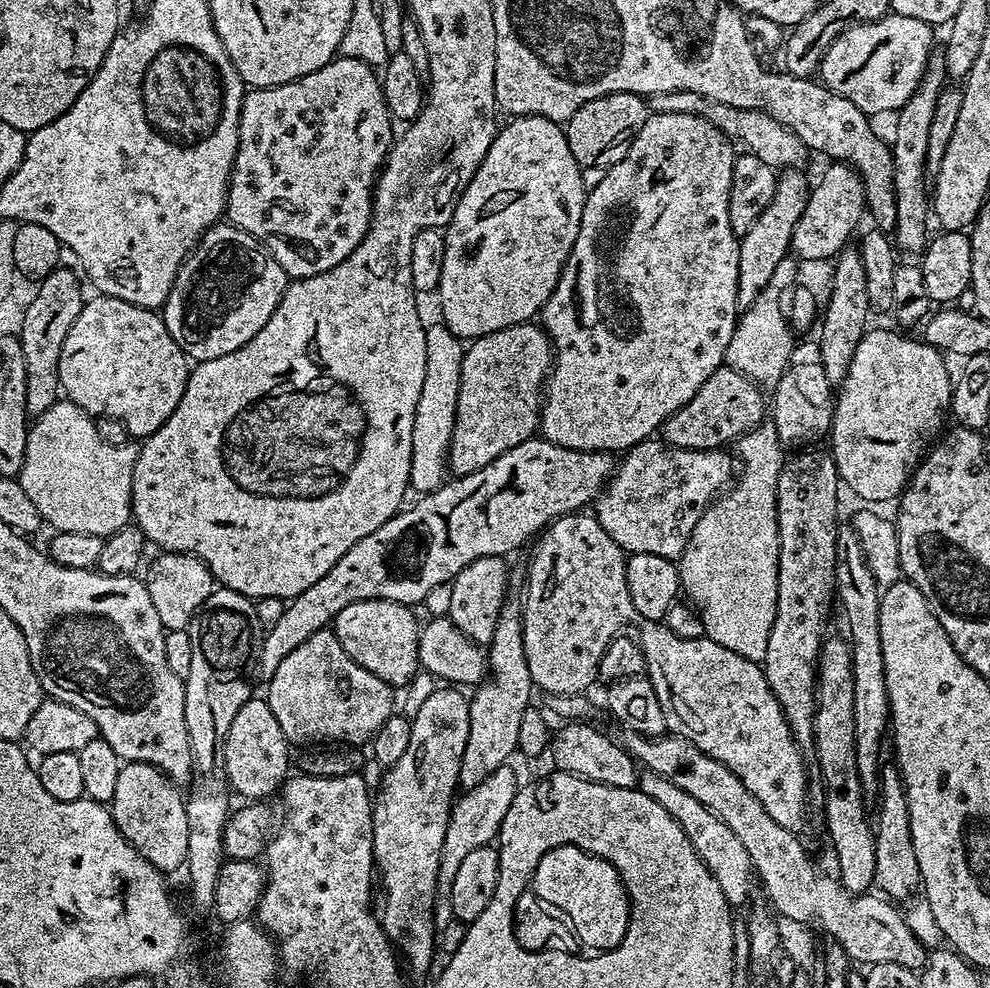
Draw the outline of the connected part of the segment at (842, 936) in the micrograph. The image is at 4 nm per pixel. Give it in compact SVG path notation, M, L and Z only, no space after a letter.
M629 731L623 735L622 746L634 760L647 771L666 778L666 782L674 782L674 786L686 790L686 794L698 798L710 814L722 818L722 822L734 830L742 846L746 846L746 854L750 854L752 871L759 887L761 884L768 895L767 903L779 915L807 926L814 925L817 920L832 935L831 939L842 946L848 959L857 965L897 964L913 970L923 969L926 949L911 932L911 923L904 921L903 914L896 909L899 907L883 895L854 895L844 889L838 879L816 876L815 866L800 845L801 837L789 828L778 826L778 822L766 814L762 802L742 786L726 765L702 754L698 746L680 736L665 734L649 738L640 732Z

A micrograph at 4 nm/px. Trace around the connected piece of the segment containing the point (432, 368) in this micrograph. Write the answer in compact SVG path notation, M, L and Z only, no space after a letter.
M443 322L429 323L426 334L426 378L422 394L418 394L418 410L414 410L414 434L410 450L410 484L417 493L432 492L446 480L448 447L454 434L454 418L458 406L458 382L462 374L465 345Z

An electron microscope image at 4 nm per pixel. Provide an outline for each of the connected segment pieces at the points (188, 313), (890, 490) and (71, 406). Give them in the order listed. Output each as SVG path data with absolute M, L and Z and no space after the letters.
M217 222L201 234L196 247L181 264L162 309L164 325L189 361L222 358L222 354L230 354L246 346L246 342L250 342L250 338L254 338L254 334L270 322L289 283L290 277L284 273L282 266L278 266L276 259L261 248L256 239L246 234L246 230L227 222Z
M875 326L865 331L854 356L850 358L850 368L838 386L832 405L830 453L837 464L839 479L843 487L848 487L858 499L873 500L876 504L883 500L895 501L903 492L922 459L922 453L933 438L941 435L945 427L944 416L946 420L952 407L954 381L947 376L946 366L943 365L944 353L925 344L923 339L911 340L910 335L896 332L887 332Z
M57 399L50 410L46 410L28 429L24 464L18 479L22 490L26 490L30 502L34 502L41 521L56 532L98 534L105 538L124 528L132 520L132 475L136 465L137 445L111 444L100 437L97 421L83 412L74 401Z

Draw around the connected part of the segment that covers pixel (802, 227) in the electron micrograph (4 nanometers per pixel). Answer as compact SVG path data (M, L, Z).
M836 162L820 176L820 181L815 181L814 187L808 193L806 210L802 210L802 218L798 218L798 226L794 226L792 235L791 251L796 252L804 260L828 260L839 256L843 248L849 247L852 231L860 224L860 219L865 219L866 209L864 207L864 184L856 169L843 163Z

